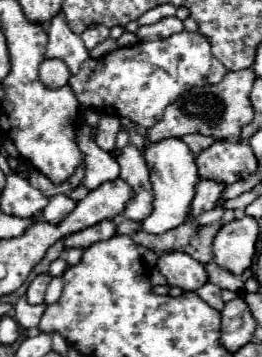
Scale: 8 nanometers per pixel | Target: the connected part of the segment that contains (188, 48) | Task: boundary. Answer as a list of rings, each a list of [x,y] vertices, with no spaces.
[[[182,30],[168,38],[152,42],[136,42],[116,48],[114,52],[90,58],[78,76],[68,80],[82,106],[94,106],[100,112],[130,118],[144,128],[152,128],[164,116],[164,110],[174,104],[184,92],[194,86],[220,82],[228,70],[212,54],[210,42],[200,32]]]

